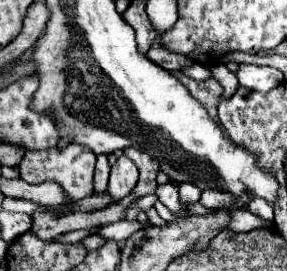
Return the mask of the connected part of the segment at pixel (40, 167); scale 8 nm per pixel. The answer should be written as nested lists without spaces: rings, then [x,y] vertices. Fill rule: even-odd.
[[[72,143],[63,149],[51,147],[51,149],[43,149],[43,151],[27,151],[23,161],[19,163],[18,169],[21,171],[23,181],[27,181],[31,185],[53,181],[63,187],[69,201],[79,201],[93,193],[95,163],[96,154],[91,149]]]

